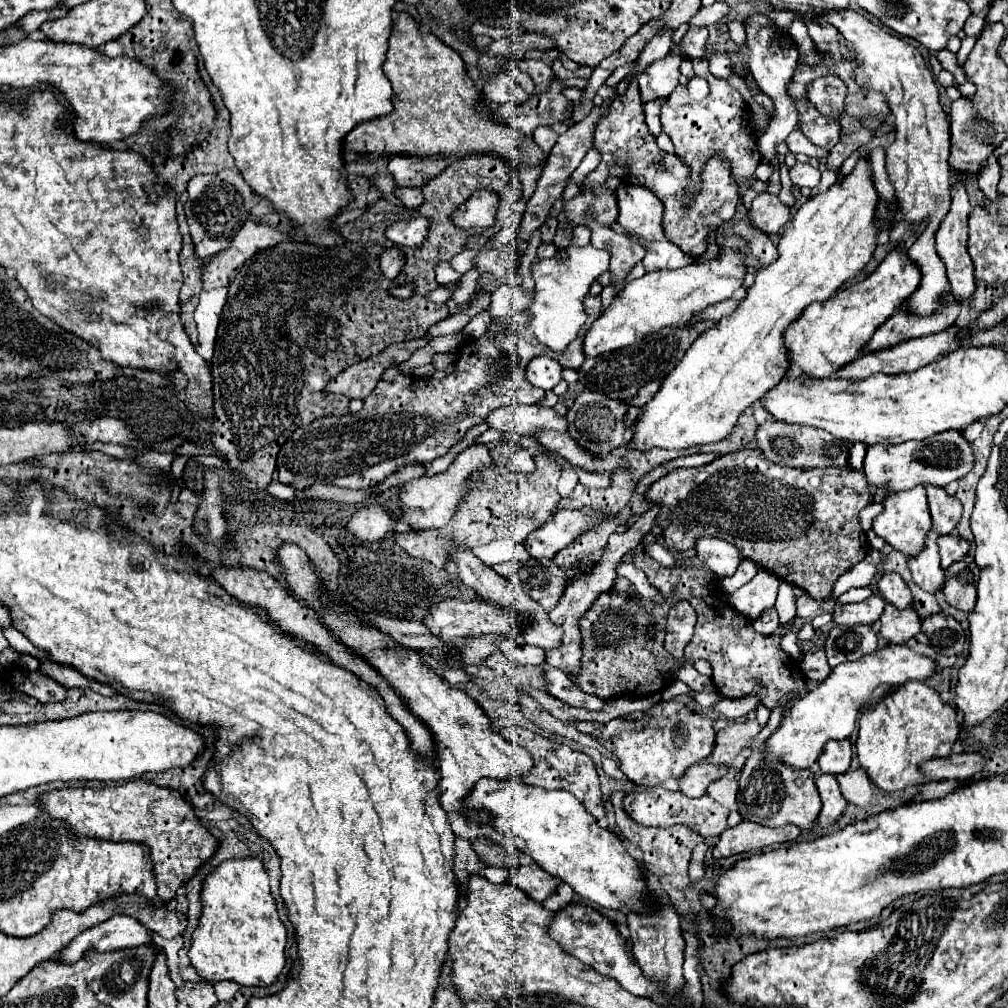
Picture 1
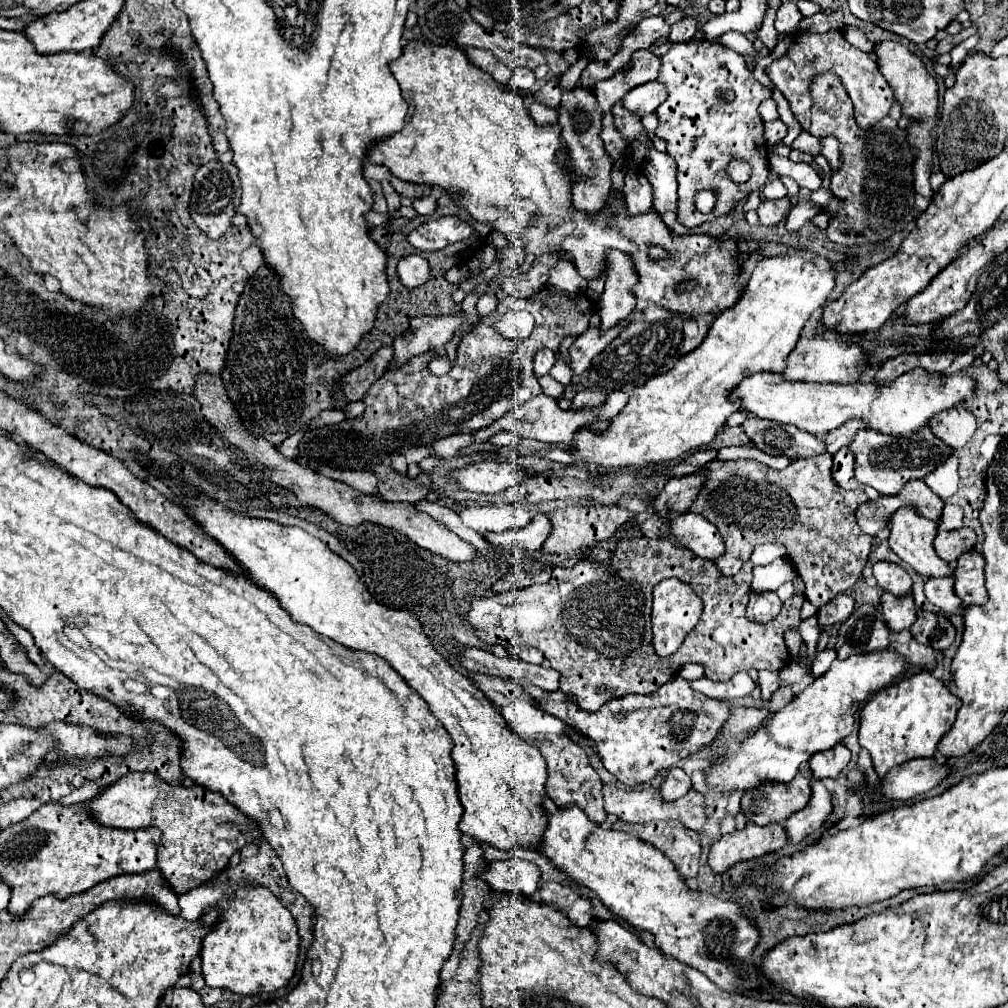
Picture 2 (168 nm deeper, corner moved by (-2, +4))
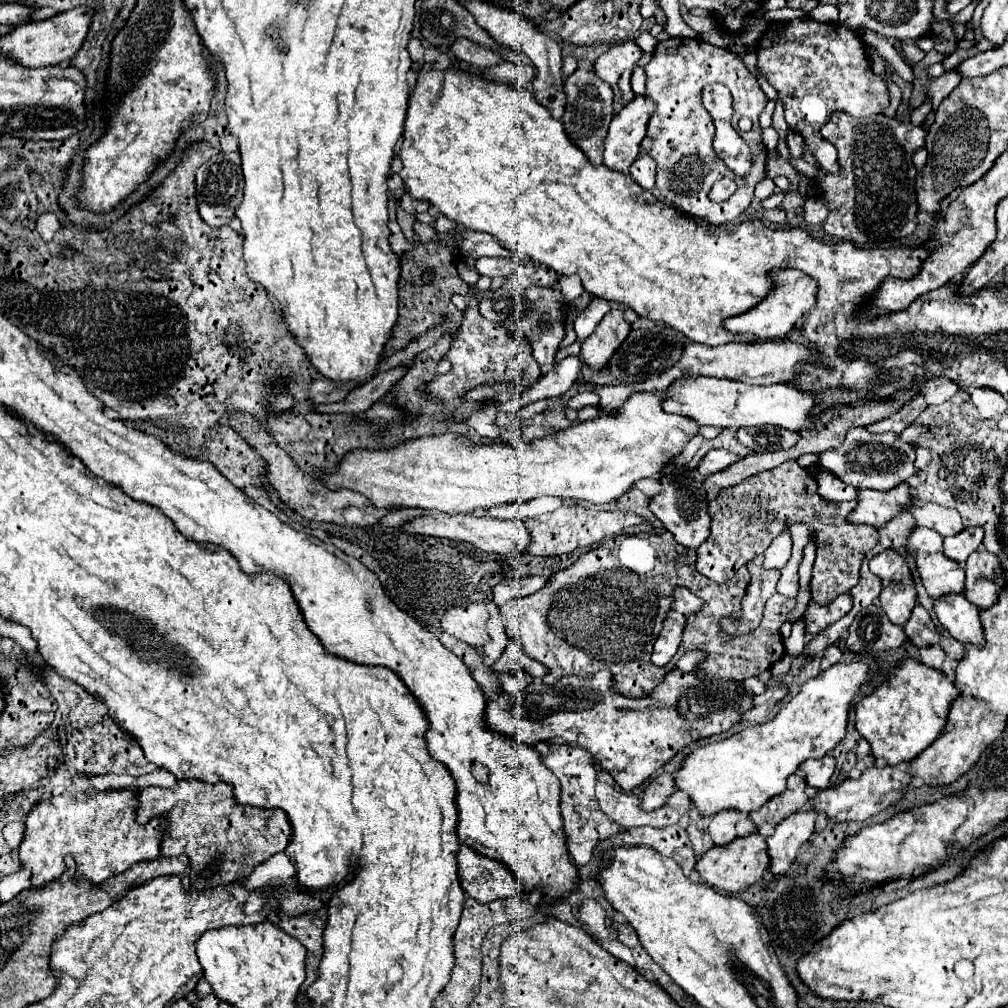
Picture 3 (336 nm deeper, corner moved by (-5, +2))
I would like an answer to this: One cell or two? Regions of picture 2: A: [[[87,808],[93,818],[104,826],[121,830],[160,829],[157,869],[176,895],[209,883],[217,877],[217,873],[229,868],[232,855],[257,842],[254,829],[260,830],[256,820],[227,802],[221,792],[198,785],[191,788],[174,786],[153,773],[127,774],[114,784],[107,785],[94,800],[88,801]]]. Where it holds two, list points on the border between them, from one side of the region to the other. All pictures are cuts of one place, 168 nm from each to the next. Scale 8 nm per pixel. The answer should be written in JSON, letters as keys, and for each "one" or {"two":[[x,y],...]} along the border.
{"A":"one"}

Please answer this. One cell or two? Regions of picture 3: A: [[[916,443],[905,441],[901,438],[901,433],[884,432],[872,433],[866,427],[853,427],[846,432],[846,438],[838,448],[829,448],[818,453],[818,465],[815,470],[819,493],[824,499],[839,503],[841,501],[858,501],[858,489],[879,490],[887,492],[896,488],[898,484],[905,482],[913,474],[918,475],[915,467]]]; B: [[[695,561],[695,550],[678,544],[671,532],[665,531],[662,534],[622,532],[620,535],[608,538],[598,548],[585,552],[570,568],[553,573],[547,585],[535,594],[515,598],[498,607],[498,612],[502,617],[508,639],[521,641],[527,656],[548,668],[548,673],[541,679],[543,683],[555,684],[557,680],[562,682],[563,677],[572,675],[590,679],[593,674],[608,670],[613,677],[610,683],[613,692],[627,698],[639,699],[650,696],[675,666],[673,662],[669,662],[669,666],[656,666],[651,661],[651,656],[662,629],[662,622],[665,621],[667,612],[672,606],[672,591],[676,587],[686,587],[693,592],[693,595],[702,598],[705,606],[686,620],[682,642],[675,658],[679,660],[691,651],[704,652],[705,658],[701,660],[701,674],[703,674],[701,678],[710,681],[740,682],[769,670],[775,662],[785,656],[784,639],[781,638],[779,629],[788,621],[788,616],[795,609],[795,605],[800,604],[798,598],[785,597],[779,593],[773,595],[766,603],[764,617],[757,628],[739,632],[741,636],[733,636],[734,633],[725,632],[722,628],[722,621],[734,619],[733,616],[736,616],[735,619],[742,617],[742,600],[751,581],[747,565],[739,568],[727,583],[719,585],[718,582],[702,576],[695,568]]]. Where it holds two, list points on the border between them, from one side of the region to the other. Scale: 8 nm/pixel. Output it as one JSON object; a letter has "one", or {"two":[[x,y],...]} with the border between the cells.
{"A":{"two":[[817,468],[828,469],[846,483],[858,488]]},"B":"one"}

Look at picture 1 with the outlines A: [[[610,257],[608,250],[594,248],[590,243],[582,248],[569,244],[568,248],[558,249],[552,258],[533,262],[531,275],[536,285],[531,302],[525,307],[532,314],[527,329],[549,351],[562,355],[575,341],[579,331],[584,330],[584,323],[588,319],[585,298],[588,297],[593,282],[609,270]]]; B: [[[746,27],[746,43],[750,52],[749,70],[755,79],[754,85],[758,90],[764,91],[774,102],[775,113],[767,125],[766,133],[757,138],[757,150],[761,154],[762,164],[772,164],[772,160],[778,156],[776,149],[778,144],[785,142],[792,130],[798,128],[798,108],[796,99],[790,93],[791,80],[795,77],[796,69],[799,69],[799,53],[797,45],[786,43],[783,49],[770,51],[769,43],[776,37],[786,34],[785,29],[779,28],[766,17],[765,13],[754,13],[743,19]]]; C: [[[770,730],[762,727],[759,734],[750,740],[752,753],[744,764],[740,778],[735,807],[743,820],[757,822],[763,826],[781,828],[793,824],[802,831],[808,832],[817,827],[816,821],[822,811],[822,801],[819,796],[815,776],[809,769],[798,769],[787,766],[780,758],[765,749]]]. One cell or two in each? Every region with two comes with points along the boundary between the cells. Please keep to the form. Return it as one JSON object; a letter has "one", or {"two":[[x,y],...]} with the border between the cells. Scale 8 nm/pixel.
{"A":"one","B":"one","C":"one"}

